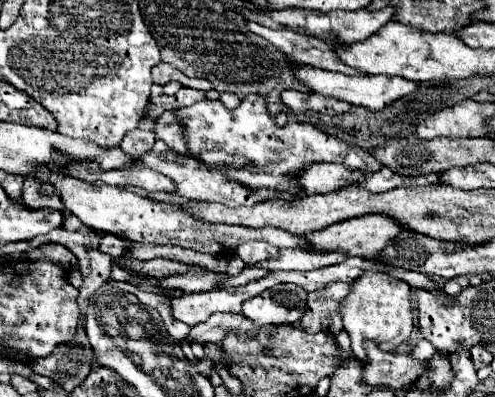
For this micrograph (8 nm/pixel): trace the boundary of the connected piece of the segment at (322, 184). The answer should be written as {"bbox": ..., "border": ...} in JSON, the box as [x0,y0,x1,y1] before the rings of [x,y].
{"bbox":[300,163,360,195],"border":[[[314,163],[300,175],[304,193],[312,195],[342,189],[346,187],[346,183],[352,183],[354,179],[360,179],[360,175],[354,171],[346,171],[340,165],[328,165],[328,163]]]}

